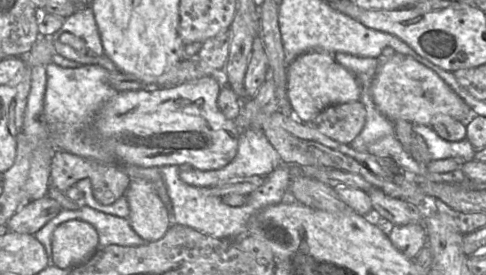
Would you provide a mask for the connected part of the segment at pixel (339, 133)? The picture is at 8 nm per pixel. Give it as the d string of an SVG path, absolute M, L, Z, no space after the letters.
M360 102L331 105L306 122L308 127L341 144L350 144L362 131L366 109Z

